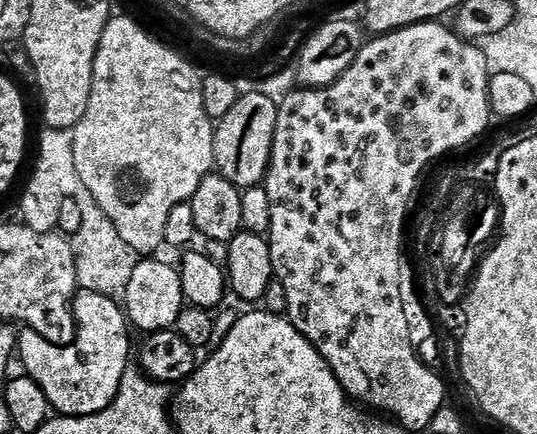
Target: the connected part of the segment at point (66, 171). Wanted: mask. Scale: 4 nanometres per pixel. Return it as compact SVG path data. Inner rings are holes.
M45 127L40 136L40 149L36 152L36 169L24 188L24 197L20 200L20 212L23 223L35 232L57 231L59 211L62 202L79 197L82 185L78 178L78 166L74 166L74 146L71 131L62 128Z

